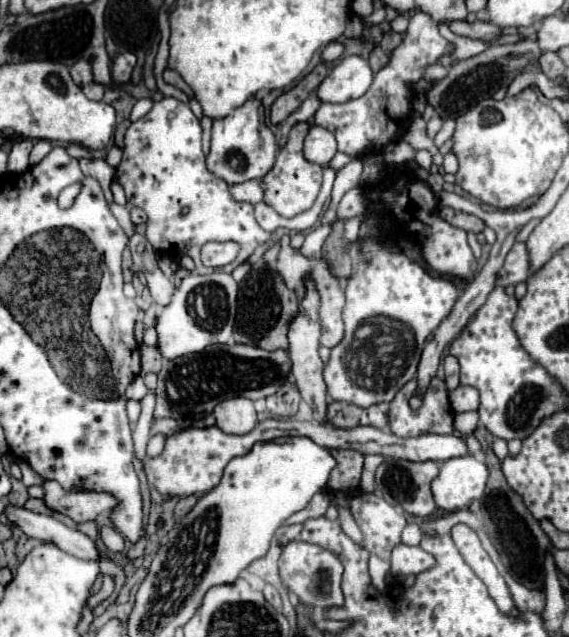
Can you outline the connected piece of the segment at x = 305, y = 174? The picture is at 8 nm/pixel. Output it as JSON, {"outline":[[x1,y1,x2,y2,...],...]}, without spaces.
{"outline":[[297,123,291,129,285,149,281,149,273,169,261,179,261,185,265,191,265,203,269,203,283,217,295,217,295,215,307,211,315,203,319,189,321,189,321,181,323,181,321,165,309,163,303,157,303,139,305,139,307,131,309,131,309,123]]}

